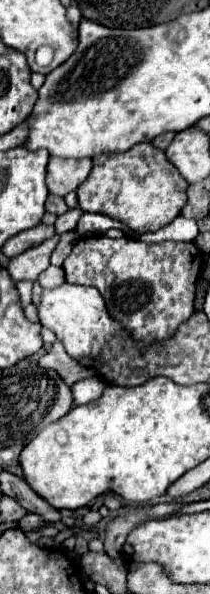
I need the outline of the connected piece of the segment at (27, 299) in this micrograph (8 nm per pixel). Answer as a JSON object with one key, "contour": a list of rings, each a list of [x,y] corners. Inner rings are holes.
{"contour":[[[20,281],[16,284],[17,290],[19,291],[20,301],[22,307],[26,307],[27,304],[32,303],[32,281]]]}

